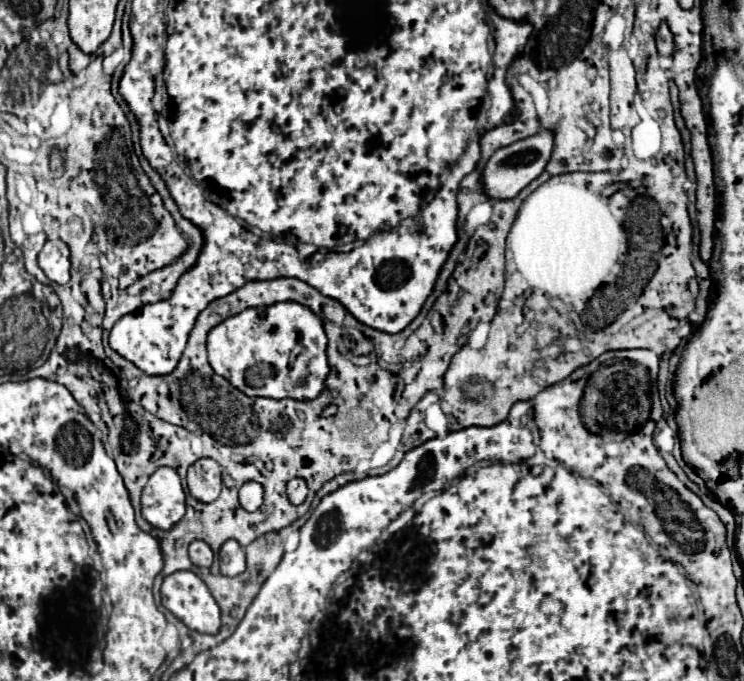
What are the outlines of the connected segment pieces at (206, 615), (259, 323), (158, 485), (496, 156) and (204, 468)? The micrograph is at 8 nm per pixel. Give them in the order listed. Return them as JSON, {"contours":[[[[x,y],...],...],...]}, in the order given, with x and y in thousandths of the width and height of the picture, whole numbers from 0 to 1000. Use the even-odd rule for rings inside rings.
{"contours":[[[[238,838],[222,847],[216,885],[259,927],[292,932],[297,924],[294,888],[259,838]]],[[[370,445],[359,454],[332,454],[294,474],[281,486],[278,498],[286,545],[332,583],[391,583],[405,589],[423,586],[434,571],[437,551],[442,548],[437,510],[440,495],[431,468],[402,445]]],[[[214,686],[190,727],[190,753],[211,777],[230,777],[249,756],[249,721],[230,686]]],[[[727,192],[716,201],[687,210],[684,216],[668,219],[655,236],[644,263],[649,272],[649,283],[660,292],[690,292],[703,275],[708,275],[716,263],[722,263],[722,257],[727,257],[733,239],[738,236],[741,216],[743,216],[743,198],[738,198],[738,192]]],[[[267,674],[254,686],[251,695],[254,724],[270,736],[284,739],[294,730],[298,720],[298,702],[294,700],[294,680],[286,674]]]]}

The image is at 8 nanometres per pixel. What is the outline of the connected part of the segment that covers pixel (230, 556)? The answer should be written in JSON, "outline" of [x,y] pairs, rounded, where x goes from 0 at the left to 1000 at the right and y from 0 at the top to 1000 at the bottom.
{"outline":[[[308,791],[297,803],[294,821],[297,821],[297,841],[300,844],[313,847],[313,844],[321,844],[329,838],[329,809],[316,791]]]}

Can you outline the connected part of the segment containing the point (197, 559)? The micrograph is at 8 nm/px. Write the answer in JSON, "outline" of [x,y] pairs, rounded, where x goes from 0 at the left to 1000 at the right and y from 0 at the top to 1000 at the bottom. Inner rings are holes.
{"outline":[[[259,794],[254,800],[254,821],[265,830],[265,833],[284,833],[286,827],[286,809],[276,794]]]}

